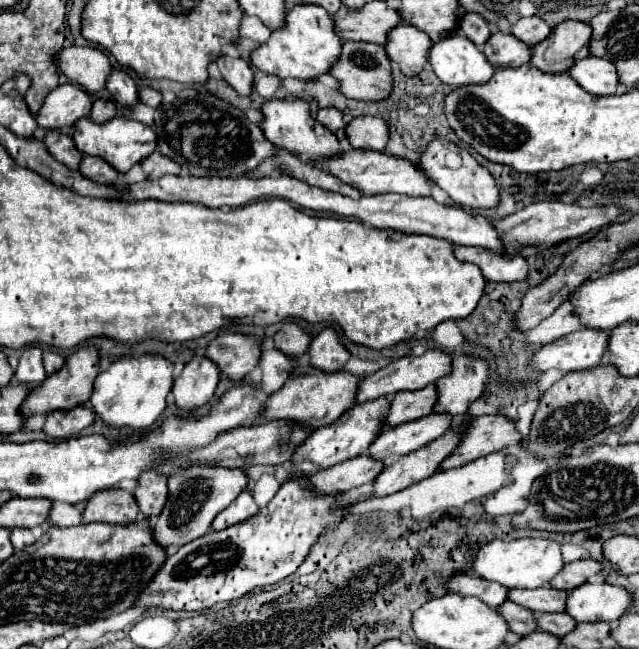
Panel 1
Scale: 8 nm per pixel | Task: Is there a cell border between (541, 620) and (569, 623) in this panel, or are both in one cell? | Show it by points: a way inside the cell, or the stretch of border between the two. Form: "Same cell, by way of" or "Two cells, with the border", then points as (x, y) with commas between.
Same cell, by way of (558, 618)

